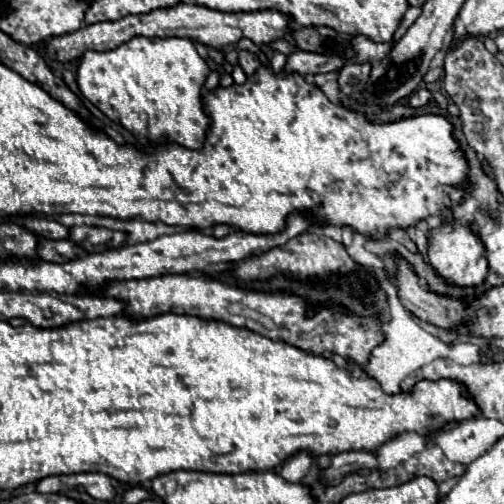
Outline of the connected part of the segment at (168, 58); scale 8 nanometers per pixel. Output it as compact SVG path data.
M133 37L129 39L127 43L119 45L117 49L111 49L111 51L101 51L101 53L95 53L95 51L87 51L83 57L81 57L81 63L79 63L79 69L77 69L77 85L79 85L79 91L101 111L105 113L111 121L115 123L121 123L127 131L135 133L135 135L141 135L141 137L147 137L151 143L165 143L167 139L171 143L177 143L177 145L183 145L187 149L201 149L203 147L203 141L205 141L205 131L207 131L207 125L209 125L209 119L207 115L203 113L203 105L201 105L201 89L203 89L203 83L205 83L205 77L209 75L209 67L207 63L203 61L203 57L197 53L195 45L191 39L183 39L183 37L167 37L167 39L149 39L149 37Z

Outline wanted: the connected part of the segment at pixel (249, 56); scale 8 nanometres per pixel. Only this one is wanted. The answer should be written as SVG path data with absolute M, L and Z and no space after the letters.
M239 51L239 65L243 67L243 71L245 71L247 75L251 75L251 73L261 65L261 61L259 61L259 57L257 57L255 53Z

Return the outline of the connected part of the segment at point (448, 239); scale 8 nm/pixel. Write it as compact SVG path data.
M451 223L433 229L433 243L429 243L429 259L435 273L443 277L447 285L455 287L479 287L489 271L481 239L475 237L467 227L453 229Z

